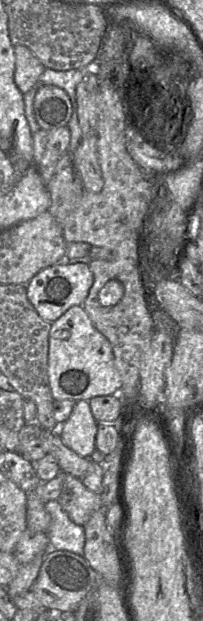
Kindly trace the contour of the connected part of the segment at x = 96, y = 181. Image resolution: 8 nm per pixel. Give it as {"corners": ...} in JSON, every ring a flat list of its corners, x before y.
{"corners":[[97,135,82,137,72,153,72,160,84,189,94,193,100,192,104,186,104,179,98,160]]}

